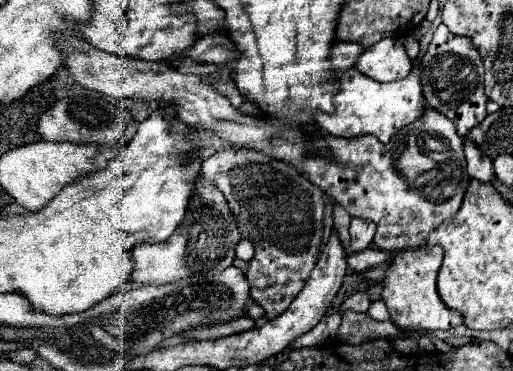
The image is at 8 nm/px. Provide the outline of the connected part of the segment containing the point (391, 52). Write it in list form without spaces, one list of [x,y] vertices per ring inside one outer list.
[[[385,38],[369,46],[359,56],[355,68],[377,82],[393,82],[411,72],[411,60],[401,40]]]

